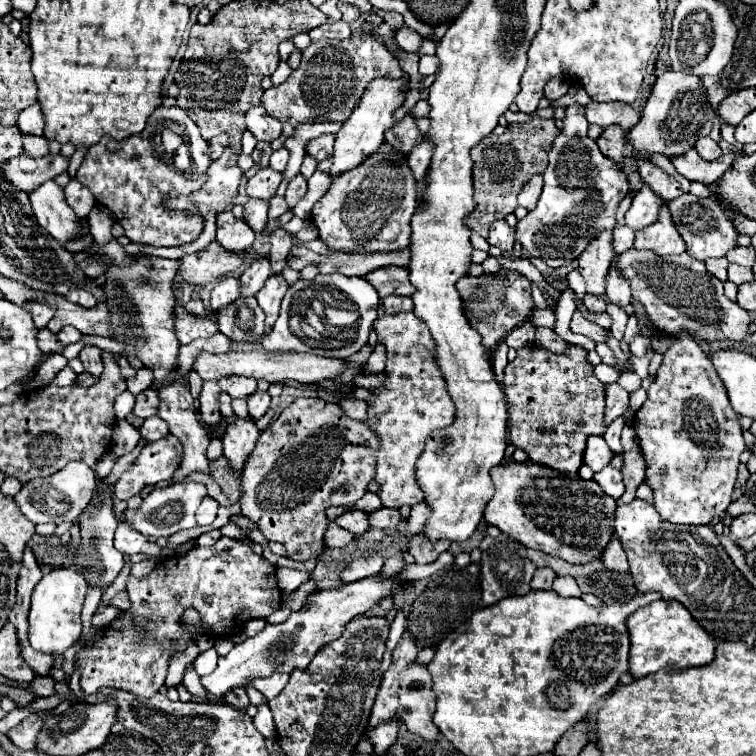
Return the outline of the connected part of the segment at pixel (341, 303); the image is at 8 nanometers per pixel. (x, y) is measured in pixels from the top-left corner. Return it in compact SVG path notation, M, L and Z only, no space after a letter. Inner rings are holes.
M319 274L313 280L297 280L293 286L289 286L283 302L279 318L273 326L273 330L263 336L261 344L269 352L301 352L301 354L315 354L315 356L327 356L327 358L343 358L347 360L351 354L359 352L369 338L369 330L373 320L377 318L377 306L379 306L379 294L377 290L365 282L363 278L349 278L343 274L331 274L323 276ZM315 302L323 302L323 306L339 308L339 310L353 310L359 314L357 322L351 328L337 328L327 324L327 320L313 310Z

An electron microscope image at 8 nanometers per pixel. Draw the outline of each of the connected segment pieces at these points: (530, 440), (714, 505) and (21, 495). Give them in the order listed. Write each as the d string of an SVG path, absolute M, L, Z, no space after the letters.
M537 346L519 348L515 360L511 360L503 370L503 390L509 404L511 444L525 450L537 464L545 464L561 472L577 472L583 464L585 440L589 436L605 434L605 386L593 374L593 366L587 362L585 348L571 346L563 354L553 354Z
M679 332L675 336L675 342L663 354L663 364L657 370L655 382L651 384L647 394L649 396L645 404L633 418L633 428L645 456L645 480L653 488L655 508L663 516L663 520L673 524L711 524L711 520L715 516L721 518L731 504L739 456L747 446L743 442L737 414L729 404L725 386L713 370L711 358L697 346L689 332Z
M69 462L65 468L61 468L59 472L51 474L49 478L33 478L33 480L29 480L21 488L21 492L17 492L13 498L17 498L19 510L33 524L43 524L43 522L61 524L61 522L77 520L77 516L91 502L91 496L93 496L95 488L97 488L95 472L87 464Z

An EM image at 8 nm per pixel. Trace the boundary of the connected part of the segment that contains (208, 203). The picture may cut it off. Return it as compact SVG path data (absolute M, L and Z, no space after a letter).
M225 148L221 158L209 166L207 182L201 186L201 190L193 192L191 196L169 198L167 206L173 210L195 208L203 216L209 210L223 212L237 196L237 188L239 188L241 178L243 178L243 172L237 166L237 154L233 154L231 148Z

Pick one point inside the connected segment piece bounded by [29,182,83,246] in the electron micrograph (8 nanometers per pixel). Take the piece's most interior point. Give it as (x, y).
(51, 211)

